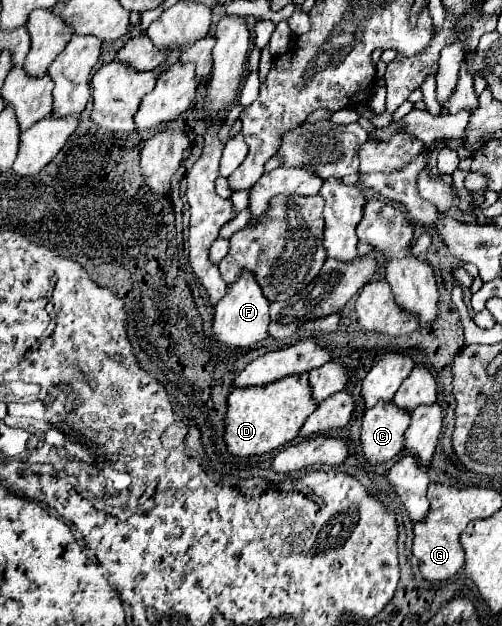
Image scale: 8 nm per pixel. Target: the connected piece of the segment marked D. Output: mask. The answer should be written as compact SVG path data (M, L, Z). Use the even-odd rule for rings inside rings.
M293 375L275 381L265 387L245 387L233 389L227 397L225 413L225 445L233 457L253 457L263 455L273 449L283 447L293 441L303 427L309 413L317 407L311 399L311 387L307 375Z

